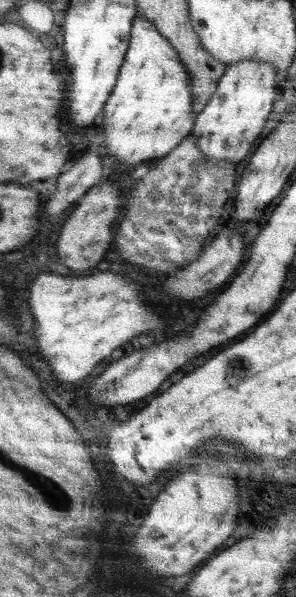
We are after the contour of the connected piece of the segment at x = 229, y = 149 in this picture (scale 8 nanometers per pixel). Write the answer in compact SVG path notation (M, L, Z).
M245 60L225 68L223 76L210 101L195 117L190 135L197 138L198 150L211 158L227 160L237 165L253 148L269 118L269 112L276 99L276 78L278 73L269 62Z

